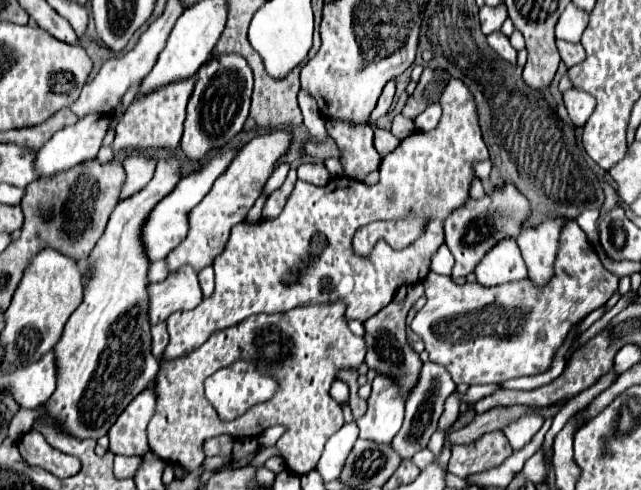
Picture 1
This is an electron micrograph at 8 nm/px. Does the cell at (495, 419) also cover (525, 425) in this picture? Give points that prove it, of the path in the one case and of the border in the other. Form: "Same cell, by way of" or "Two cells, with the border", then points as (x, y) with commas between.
Two cells, with the border (501, 430), (504, 426), (507, 426), (509, 424), (509, 421), (519, 418), (524, 414), (532, 413), (533, 411), (535, 411)

